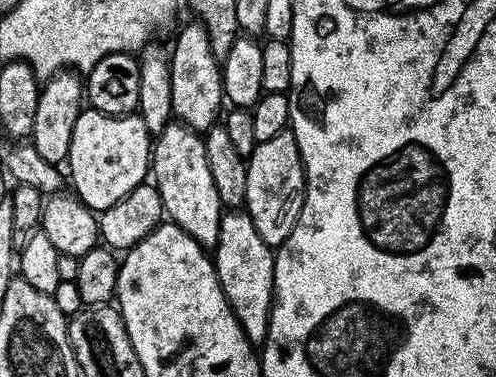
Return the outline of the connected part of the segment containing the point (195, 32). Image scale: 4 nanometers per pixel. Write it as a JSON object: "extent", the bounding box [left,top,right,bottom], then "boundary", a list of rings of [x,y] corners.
{"extent":[169,20,223,132],"boundary":[[[196,20],[190,23],[190,26],[185,26],[178,32],[177,39],[174,40],[173,46],[171,45],[169,56],[171,108],[176,121],[182,122],[184,126],[190,126],[192,130],[204,132],[218,125],[223,114],[222,63],[211,52],[211,40],[204,26]]]}

